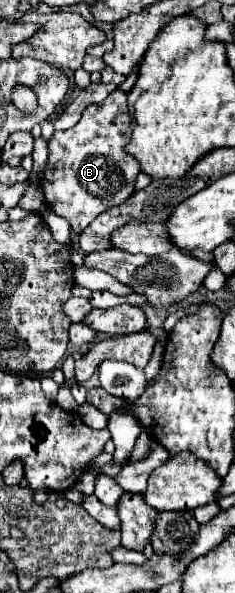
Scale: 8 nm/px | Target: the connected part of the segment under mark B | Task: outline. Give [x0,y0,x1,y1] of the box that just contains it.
[41,89,139,233]

